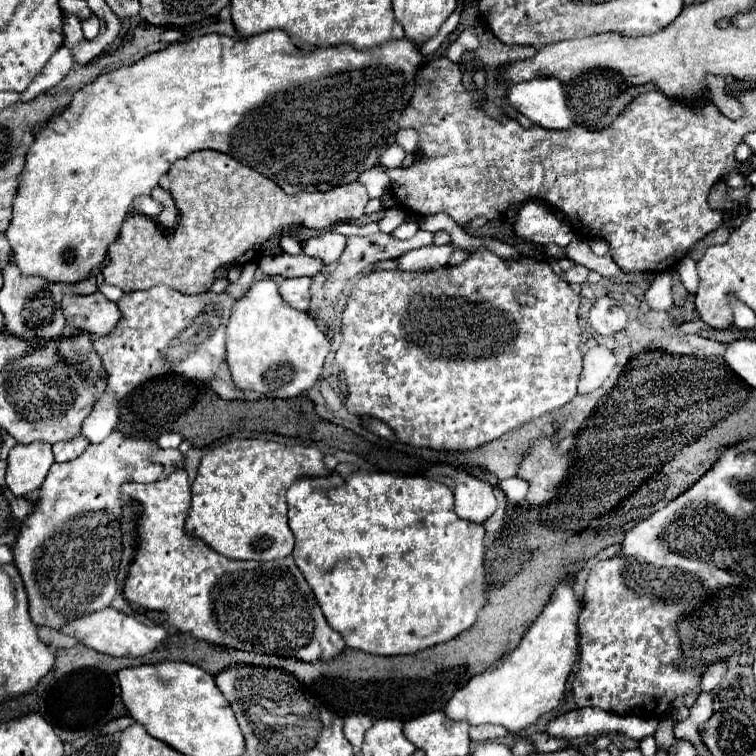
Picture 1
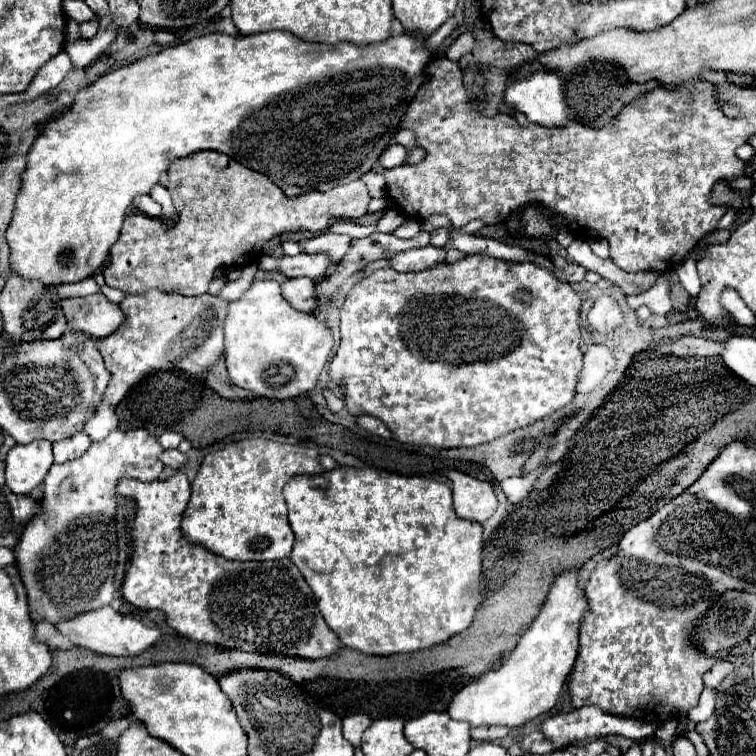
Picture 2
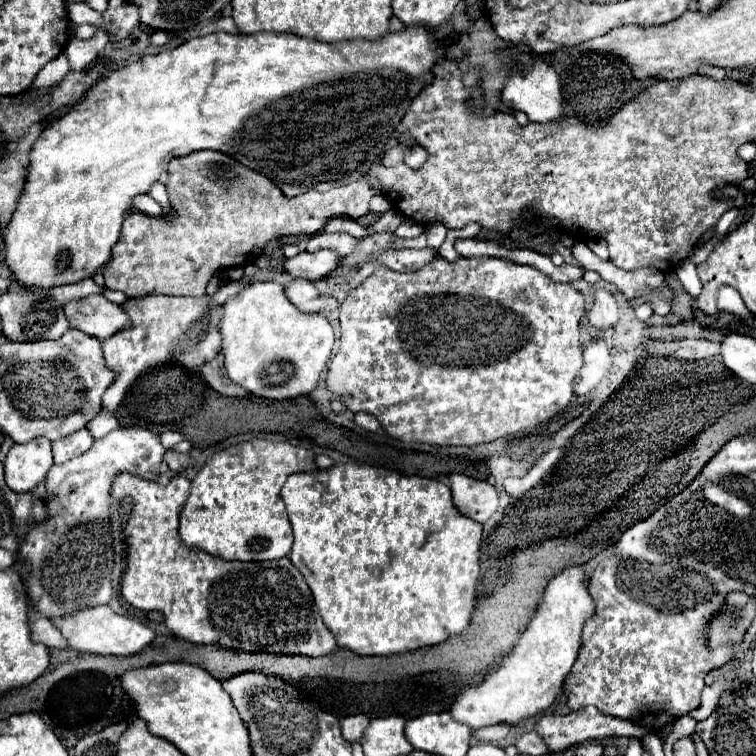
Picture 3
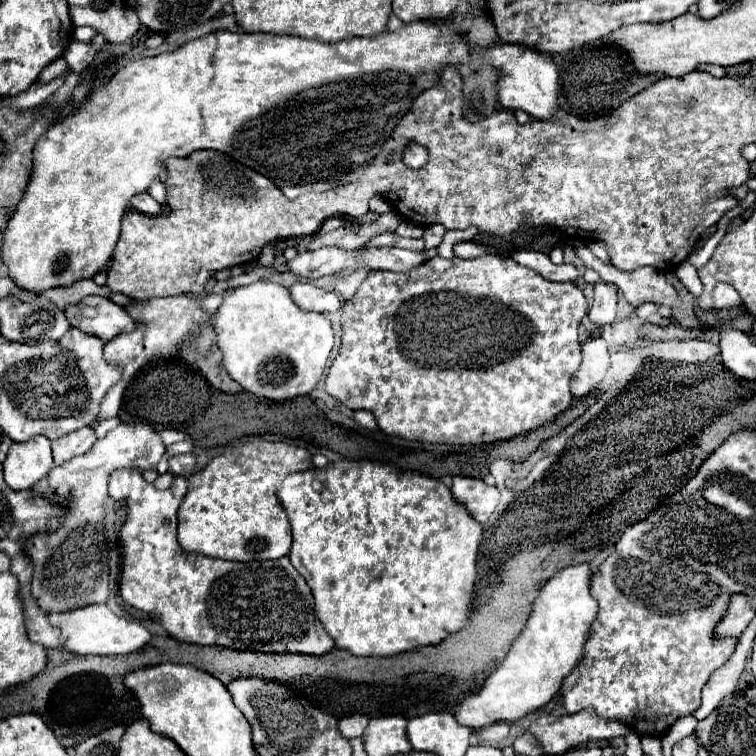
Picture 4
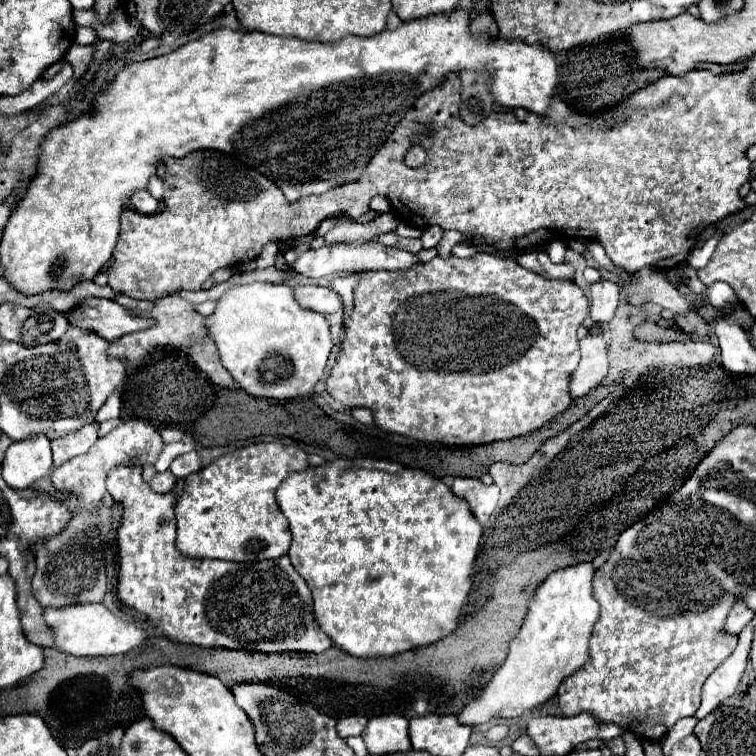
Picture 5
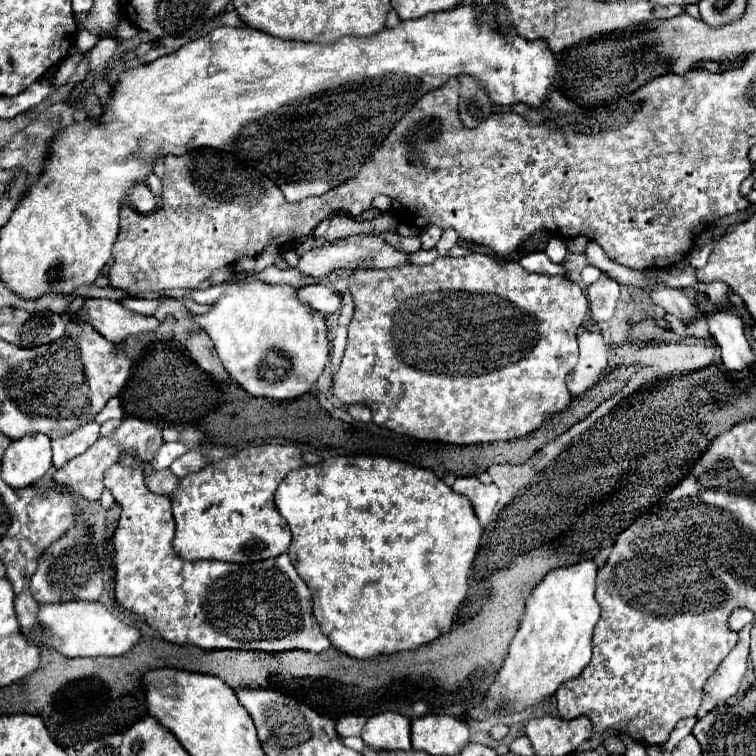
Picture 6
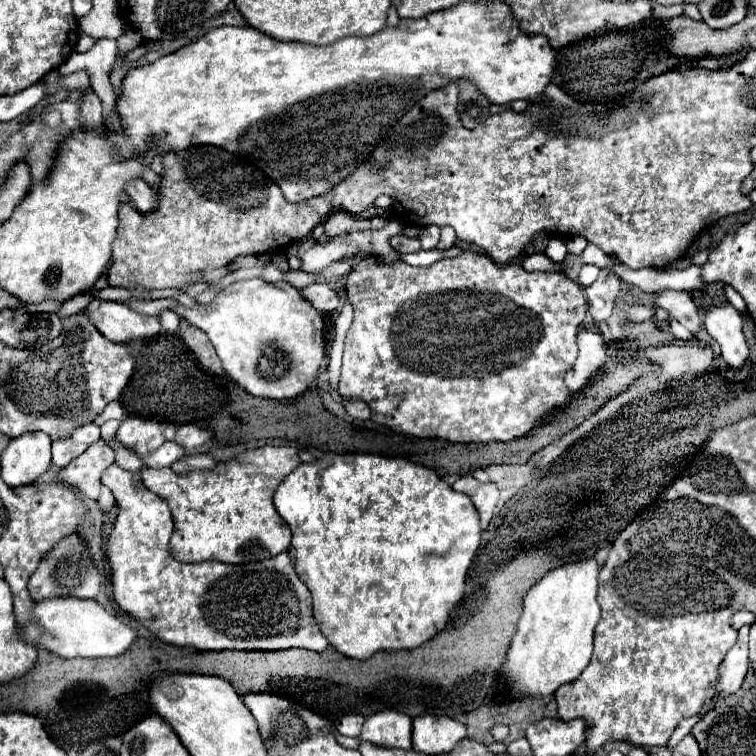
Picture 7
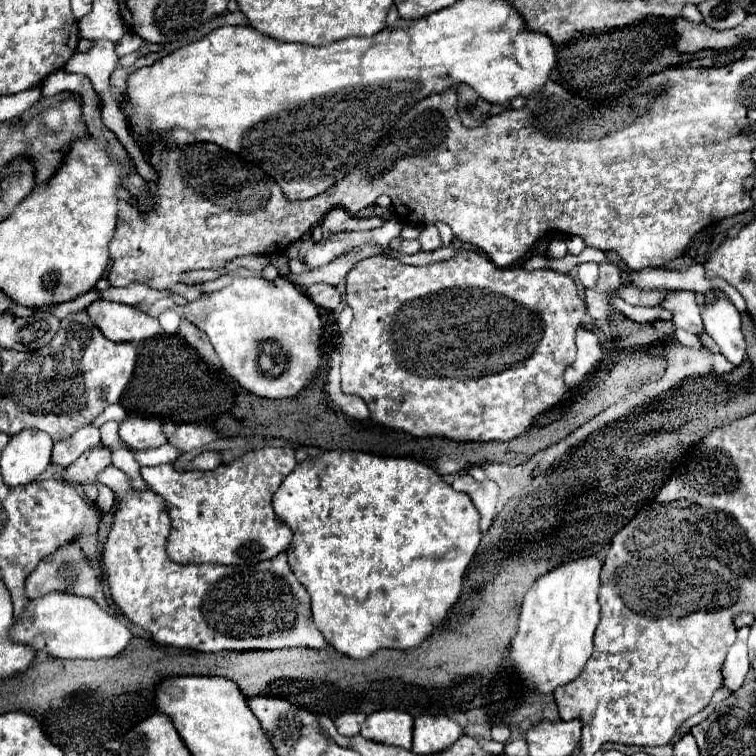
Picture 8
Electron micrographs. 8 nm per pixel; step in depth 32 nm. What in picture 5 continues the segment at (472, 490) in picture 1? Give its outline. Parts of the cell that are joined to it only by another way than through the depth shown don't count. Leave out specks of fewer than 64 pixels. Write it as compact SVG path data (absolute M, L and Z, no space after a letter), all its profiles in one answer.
M454 478L452 492L458 498L464 498L470 506L470 512L480 524L486 524L498 504L498 486L486 486L478 478Z

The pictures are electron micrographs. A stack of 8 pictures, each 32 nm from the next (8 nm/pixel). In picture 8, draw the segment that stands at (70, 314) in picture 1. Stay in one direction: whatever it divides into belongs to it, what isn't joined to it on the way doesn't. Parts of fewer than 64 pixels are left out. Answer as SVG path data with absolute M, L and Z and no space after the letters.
M96 300L86 308L86 312L112 342L138 342L160 334L158 318L152 318L128 304Z

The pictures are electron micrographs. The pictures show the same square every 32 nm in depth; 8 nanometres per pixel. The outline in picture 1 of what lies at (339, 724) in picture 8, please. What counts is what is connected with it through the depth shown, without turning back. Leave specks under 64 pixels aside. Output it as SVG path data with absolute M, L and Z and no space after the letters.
M352 714L346 718L344 722L344 736L348 738L348 742L354 748L354 754L360 754L360 746L362 746L362 738L364 732L372 726L372 718L364 716L364 714Z

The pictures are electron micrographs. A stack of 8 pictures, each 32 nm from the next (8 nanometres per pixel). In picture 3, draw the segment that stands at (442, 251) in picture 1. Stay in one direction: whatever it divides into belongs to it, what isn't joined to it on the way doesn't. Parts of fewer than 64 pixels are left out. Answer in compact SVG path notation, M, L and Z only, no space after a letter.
M422 248L422 250L386 250L384 254L372 258L372 262L380 262L390 270L396 272L412 272L420 270L432 260L440 258L438 250L434 248Z

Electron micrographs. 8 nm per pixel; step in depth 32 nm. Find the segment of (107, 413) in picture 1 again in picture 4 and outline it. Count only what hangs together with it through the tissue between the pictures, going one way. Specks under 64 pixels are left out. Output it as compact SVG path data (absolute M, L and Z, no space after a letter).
M98 418L98 420L92 422L90 428L94 430L96 438L104 438L104 436L106 436L110 430L114 430L118 424L120 424L118 418Z

